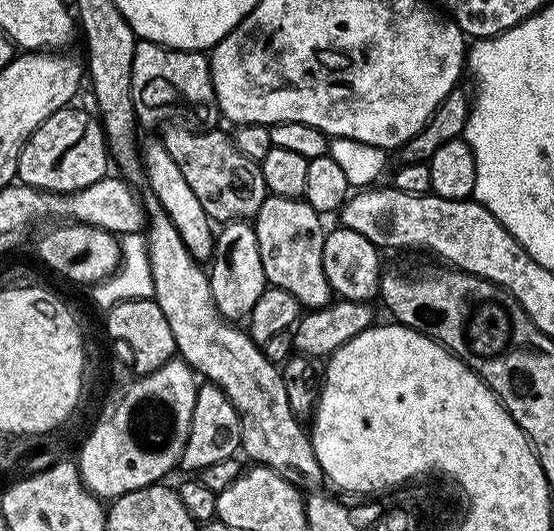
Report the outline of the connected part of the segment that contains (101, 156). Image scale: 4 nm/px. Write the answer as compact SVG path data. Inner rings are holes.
M76 104L64 106L58 112L51 114L46 121L39 126L24 147L20 150L18 164L16 165L16 178L23 185L33 186L36 190L46 190L54 194L69 194L75 190L86 188L98 180L102 180L110 170L110 155L108 141L105 138L104 128L99 121L88 119L84 110L79 110Z

